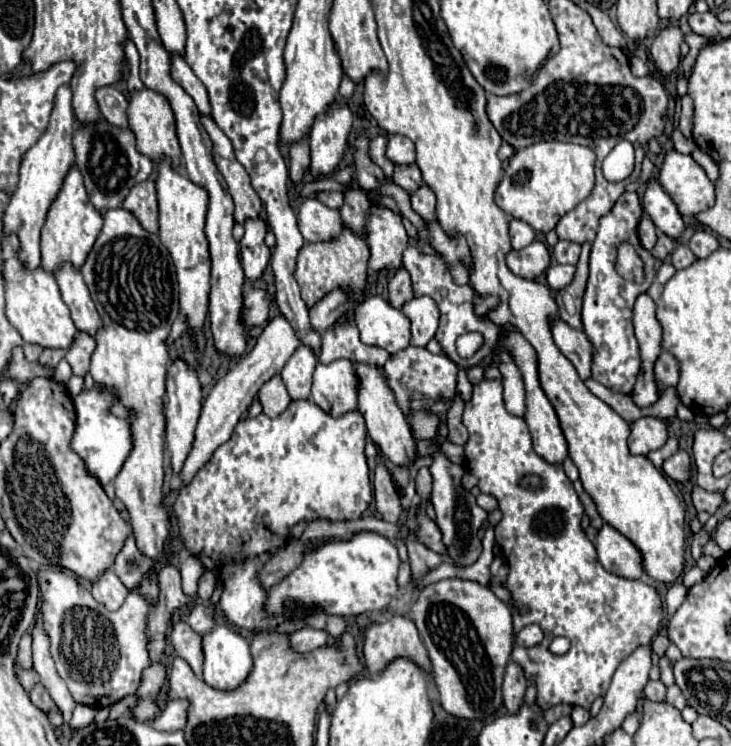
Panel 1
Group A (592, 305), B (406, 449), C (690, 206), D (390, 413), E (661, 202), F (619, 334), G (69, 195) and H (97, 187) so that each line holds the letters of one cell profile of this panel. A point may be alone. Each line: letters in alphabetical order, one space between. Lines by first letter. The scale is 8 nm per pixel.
A F
B D
C
E
G
H

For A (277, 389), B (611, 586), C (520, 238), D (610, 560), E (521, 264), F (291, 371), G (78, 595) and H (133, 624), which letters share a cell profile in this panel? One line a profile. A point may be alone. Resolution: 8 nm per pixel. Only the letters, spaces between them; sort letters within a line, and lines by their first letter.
A
B
C
D
E
F
G H

